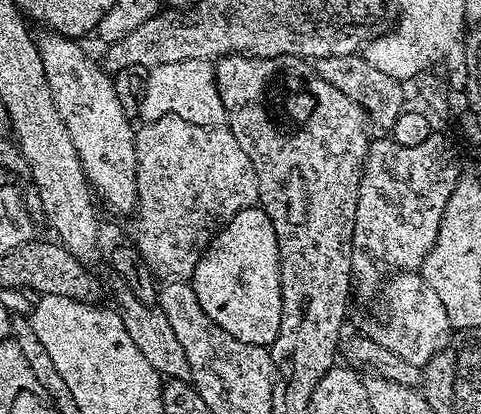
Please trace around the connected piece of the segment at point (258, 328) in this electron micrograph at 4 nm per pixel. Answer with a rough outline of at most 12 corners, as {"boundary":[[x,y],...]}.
{"boundary":[[259,205],[214,235],[190,285],[242,344],[282,324],[278,236]]}

